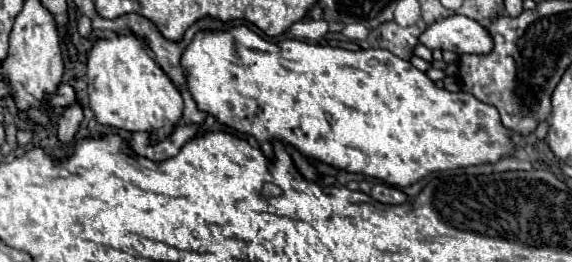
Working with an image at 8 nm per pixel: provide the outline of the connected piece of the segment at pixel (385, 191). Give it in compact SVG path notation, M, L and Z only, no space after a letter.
M375 184L371 188L371 196L375 200L379 200L381 204L403 204L403 202L407 202L407 196L399 188L389 186L389 184Z

